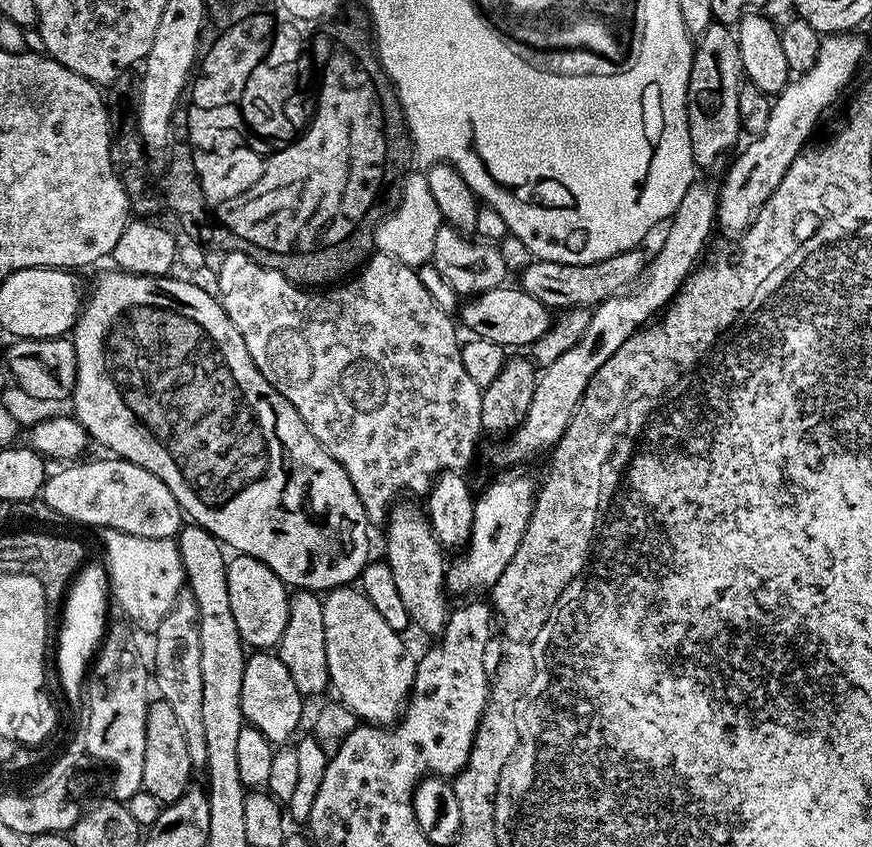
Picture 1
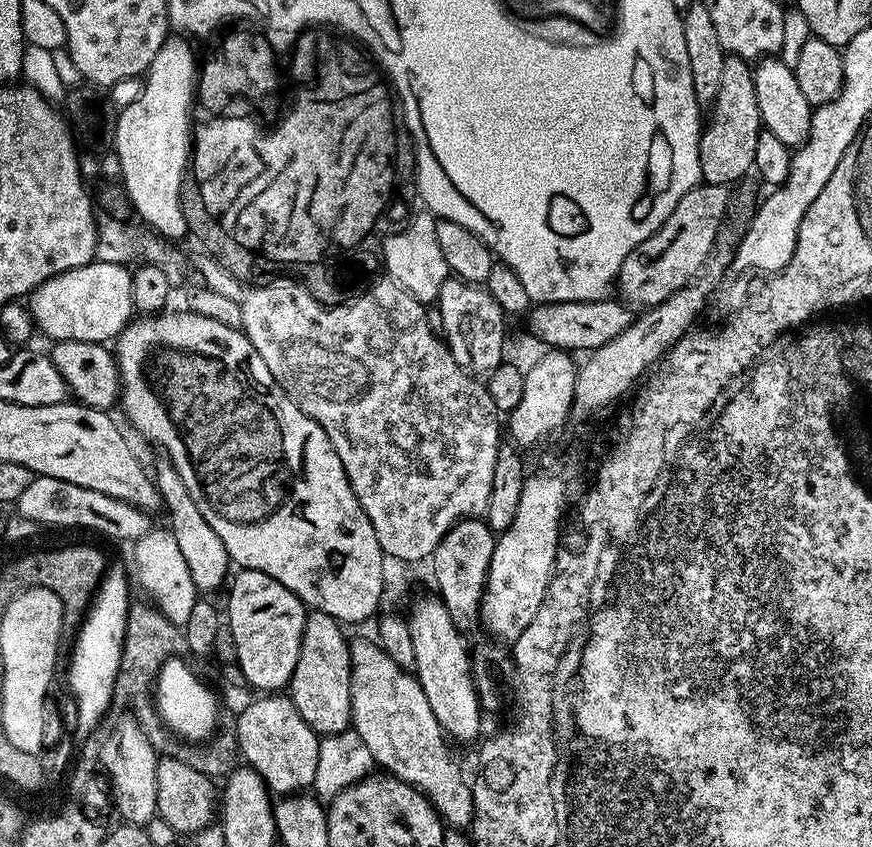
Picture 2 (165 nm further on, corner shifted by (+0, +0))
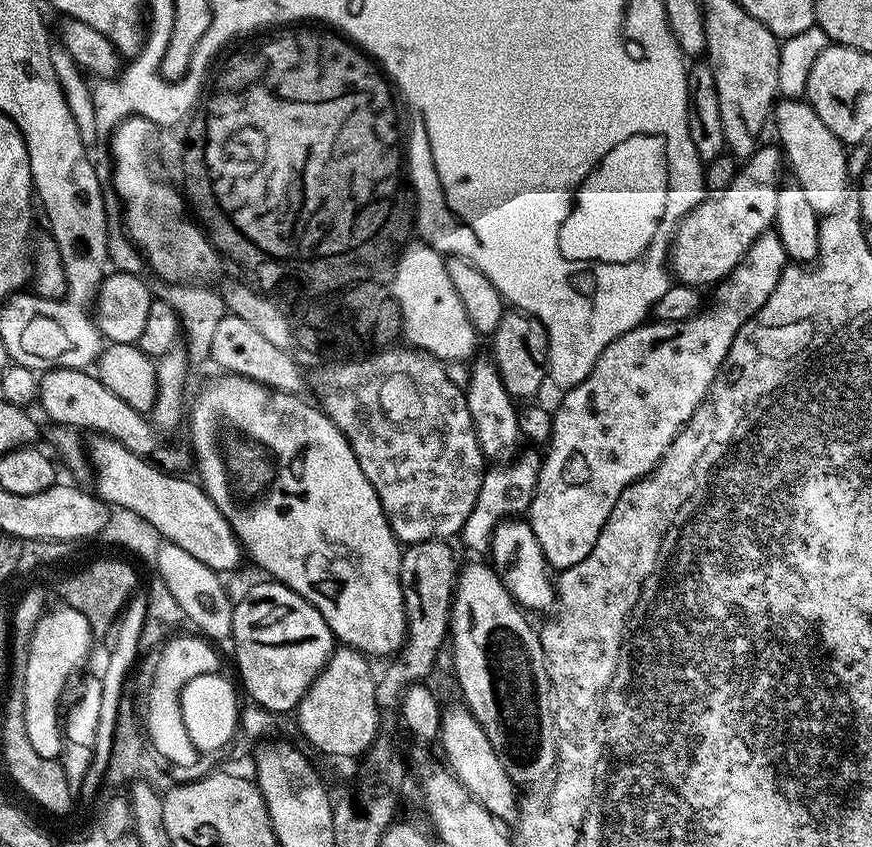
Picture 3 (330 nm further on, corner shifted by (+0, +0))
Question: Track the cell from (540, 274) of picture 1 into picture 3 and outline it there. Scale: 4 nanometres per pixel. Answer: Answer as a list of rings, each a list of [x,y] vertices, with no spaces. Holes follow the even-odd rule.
[[[761,146],[750,159],[739,165],[730,186],[705,195],[690,213],[690,219],[683,225],[682,235],[670,249],[670,268],[679,283],[689,284],[697,290],[703,289],[703,284],[719,284],[739,266],[753,242],[775,225],[778,190],[782,187],[780,164],[782,168],[779,147]]]

